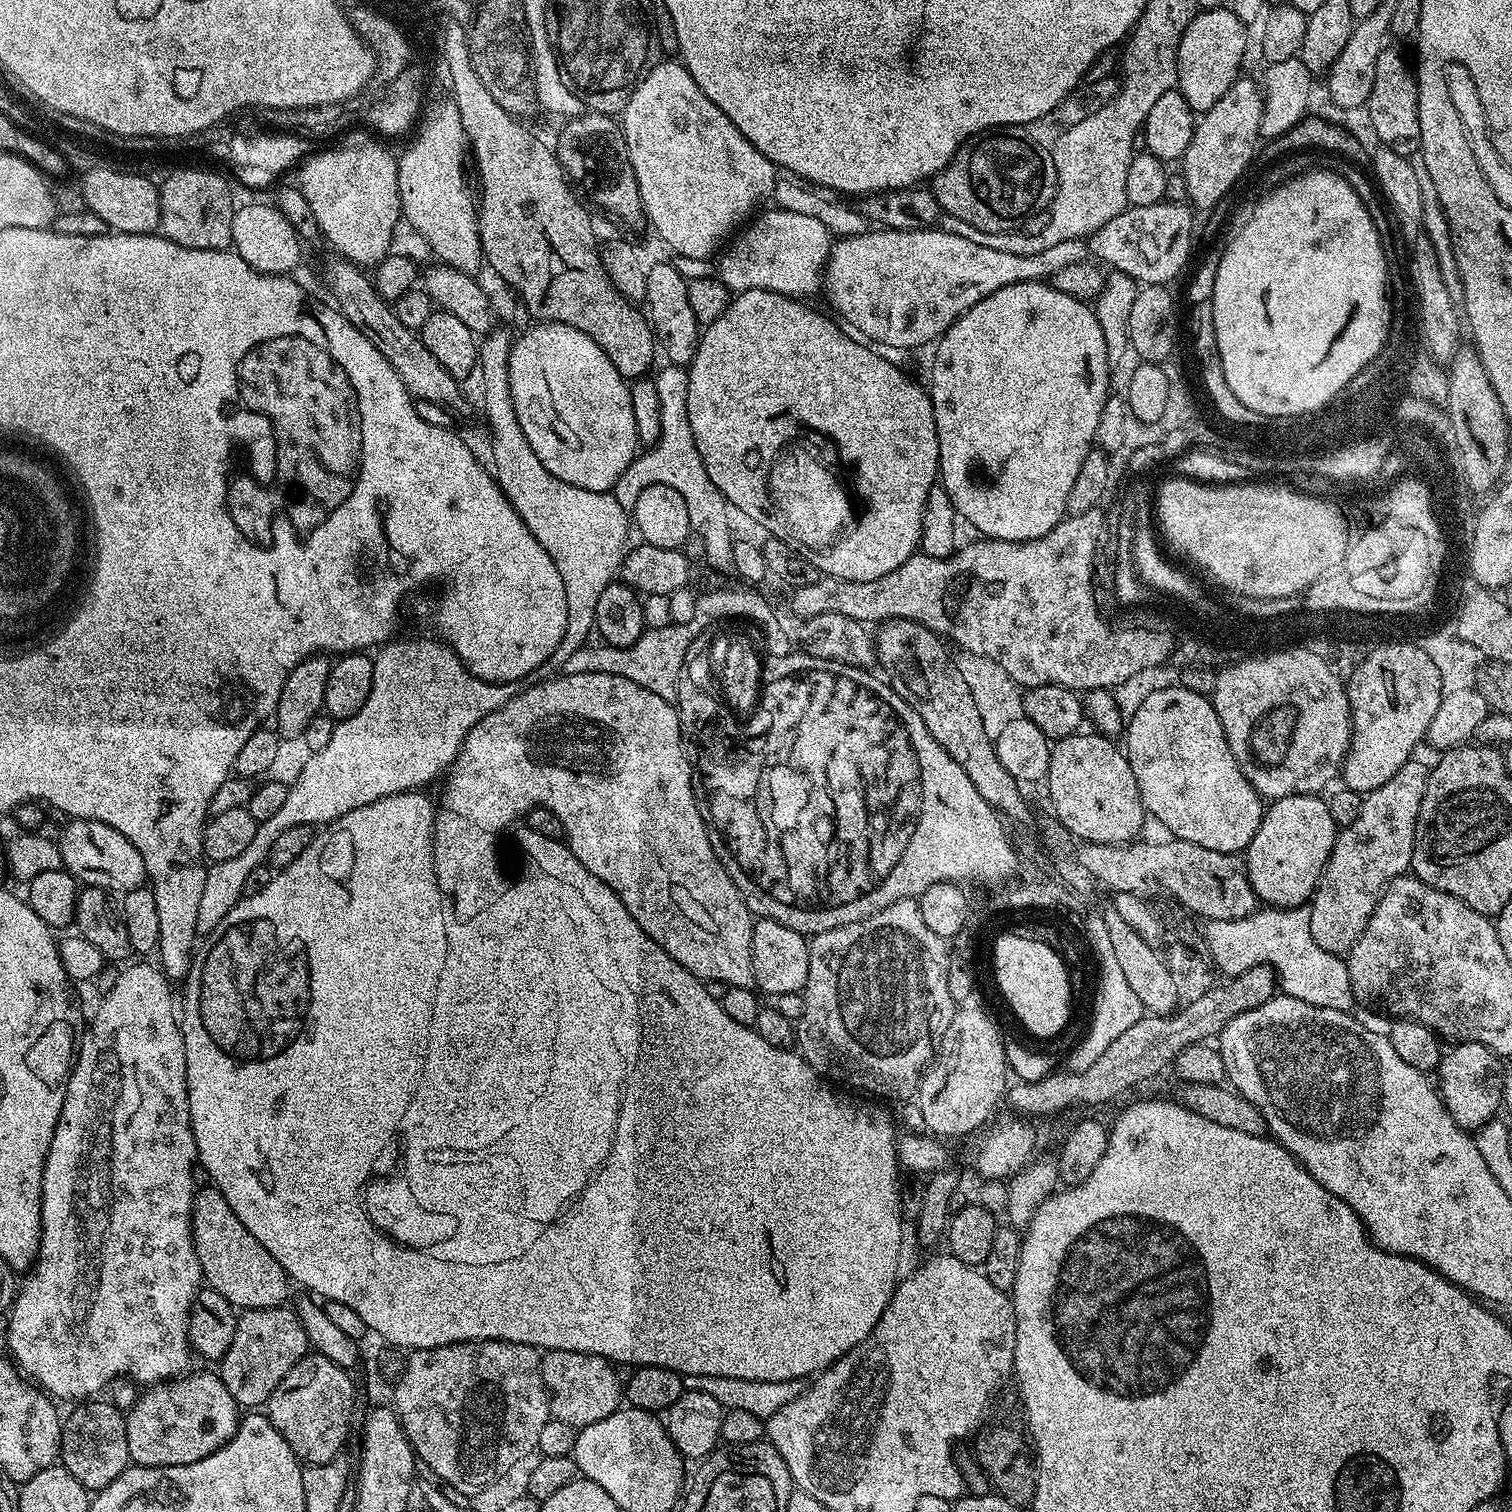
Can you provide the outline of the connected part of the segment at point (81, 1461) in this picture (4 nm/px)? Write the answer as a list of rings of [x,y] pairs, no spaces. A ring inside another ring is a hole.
[[[90,1400],[80,1405],[61,1427],[60,1455],[61,1467],[73,1474],[89,1492],[105,1488],[125,1471],[131,1460],[126,1439],[125,1413],[111,1401]]]

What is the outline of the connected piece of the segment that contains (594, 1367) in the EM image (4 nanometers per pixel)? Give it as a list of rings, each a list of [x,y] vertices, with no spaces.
[[[574,1350],[545,1351],[540,1369],[548,1392],[551,1419],[561,1420],[579,1430],[594,1422],[602,1422],[602,1418],[610,1418],[610,1414],[621,1407],[622,1385],[618,1378],[614,1378],[612,1364],[606,1358]]]

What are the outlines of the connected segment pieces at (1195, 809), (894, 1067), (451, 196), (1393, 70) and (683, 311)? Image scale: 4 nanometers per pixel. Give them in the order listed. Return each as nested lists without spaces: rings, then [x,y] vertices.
[[[1178,687],[1160,690],[1146,698],[1140,707],[1138,707],[1138,710],[1130,716],[1126,724],[1126,736],[1127,732],[1128,744],[1126,743],[1126,755],[1130,762],[1130,770],[1134,770],[1134,782],[1138,782],[1138,794],[1144,803],[1145,813],[1151,819],[1153,816],[1168,831],[1167,835],[1169,837],[1177,840],[1185,840],[1186,842],[1194,842],[1195,845],[1206,846],[1209,850],[1237,854],[1243,853],[1247,849],[1248,843],[1254,838],[1254,834],[1258,834],[1258,826],[1264,817],[1266,804],[1262,797],[1256,793],[1254,786],[1250,786],[1246,774],[1242,774],[1242,770],[1238,766],[1238,762],[1226,742],[1226,734],[1222,730],[1222,722],[1218,718],[1218,714],[1208,697],[1198,694],[1189,688]]]
[[[915,899],[899,900],[865,920],[815,933],[808,945],[810,970],[803,990],[806,1010],[794,1024],[796,1048],[804,1062],[829,1081],[869,1092],[869,1097],[881,1101],[913,1099],[920,1077],[932,1063],[939,1042],[958,1011],[946,982],[948,947],[941,936],[926,927]]]
[[[445,102],[432,108],[419,121],[416,137],[404,153],[399,153],[398,194],[403,219],[428,243],[441,265],[476,274],[485,263],[480,249],[480,222],[474,198],[464,189],[466,137],[455,104]]]
[[[1391,46],[1385,47],[1378,54],[1377,72],[1374,78],[1373,90],[1366,103],[1370,114],[1370,122],[1378,134],[1378,138],[1394,154],[1409,156],[1420,150],[1420,127],[1418,126],[1418,94],[1416,93],[1416,77],[1413,65]]]
[[[672,262],[656,264],[645,271],[646,305],[648,323],[652,325],[656,343],[663,359],[669,364],[687,366],[692,363],[696,353],[696,344],[700,341],[702,325],[694,318],[694,310],[690,307],[690,298],[686,295],[686,280]]]

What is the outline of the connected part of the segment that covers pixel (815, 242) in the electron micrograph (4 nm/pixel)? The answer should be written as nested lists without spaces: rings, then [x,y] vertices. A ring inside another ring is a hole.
[[[777,206],[772,210],[762,213],[760,217],[757,215],[719,253],[718,278],[733,294],[746,290],[770,290],[783,296],[808,298],[804,296],[821,291],[824,266],[832,253],[834,236],[818,218],[809,214],[798,214]]]

